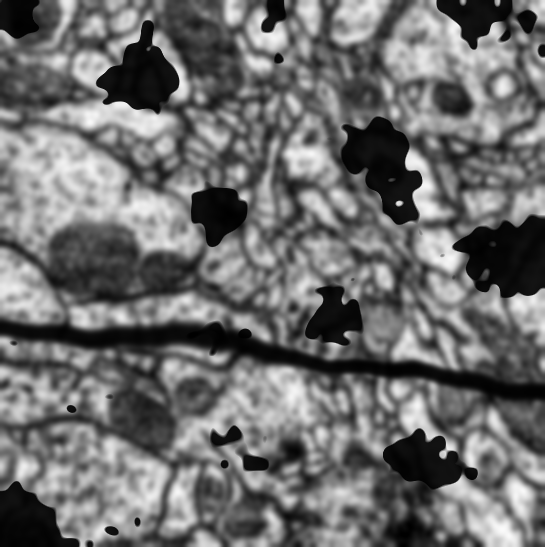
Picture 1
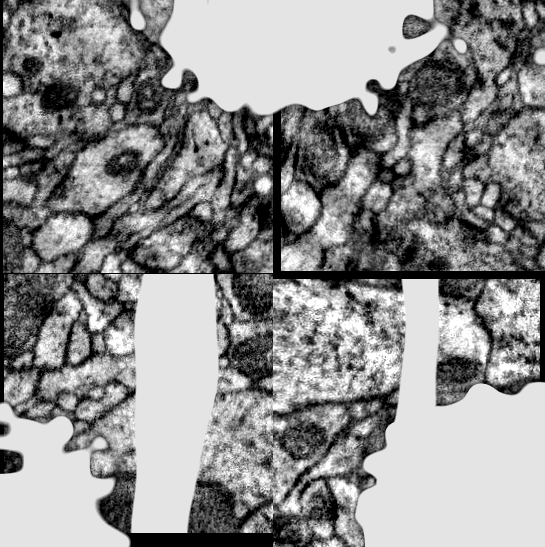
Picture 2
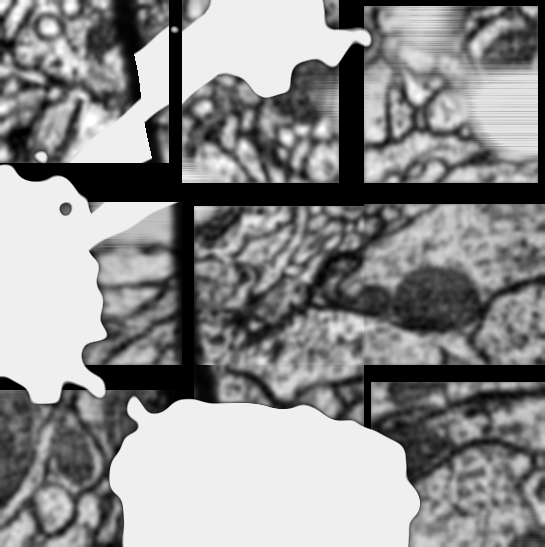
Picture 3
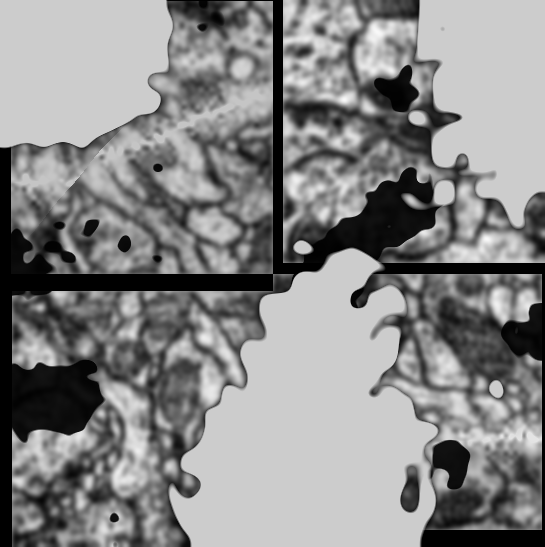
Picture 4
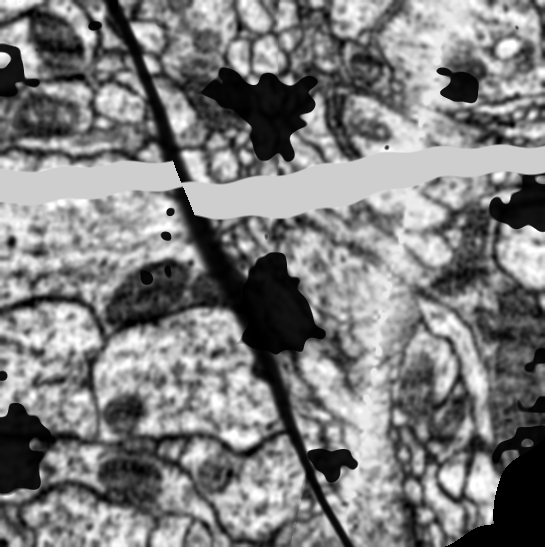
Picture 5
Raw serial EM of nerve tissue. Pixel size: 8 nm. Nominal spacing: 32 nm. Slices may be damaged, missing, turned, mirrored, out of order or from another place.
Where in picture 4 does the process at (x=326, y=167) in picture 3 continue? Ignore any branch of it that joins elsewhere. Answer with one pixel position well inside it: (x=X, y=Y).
(x=492, y=407)

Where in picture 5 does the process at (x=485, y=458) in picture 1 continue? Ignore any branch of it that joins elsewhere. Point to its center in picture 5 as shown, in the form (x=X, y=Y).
(x=452, y=475)

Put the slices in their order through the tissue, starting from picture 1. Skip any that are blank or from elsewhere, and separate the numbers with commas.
1, 2, 3, 4, 5

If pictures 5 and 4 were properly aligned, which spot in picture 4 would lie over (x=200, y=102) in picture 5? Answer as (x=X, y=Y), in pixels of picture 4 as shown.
(x=462, y=351)

